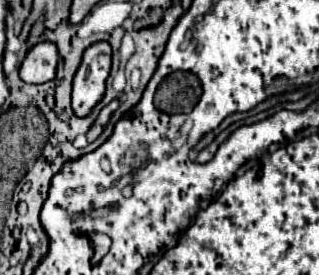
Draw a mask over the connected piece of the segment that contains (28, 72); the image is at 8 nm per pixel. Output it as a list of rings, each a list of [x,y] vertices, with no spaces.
[[[41,42],[27,52],[19,68],[19,76],[27,84],[45,84],[55,78],[57,62],[59,62],[57,46],[53,42]]]

